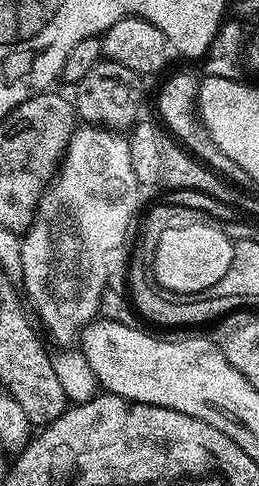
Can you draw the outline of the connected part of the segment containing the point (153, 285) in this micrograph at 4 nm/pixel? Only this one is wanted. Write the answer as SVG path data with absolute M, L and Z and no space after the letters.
M158 204L146 212L136 228L136 239L133 241L134 250L129 253L129 263L126 265L126 287L128 297L134 311L144 321L151 320L154 324L163 324L166 328L186 328L189 324L210 324L239 311L239 301L234 296L224 298L208 298L199 294L193 298L179 298L171 294L156 282L154 273L154 255L156 242L160 242L160 234L169 228L183 228L184 226L200 226L207 223L205 216L198 208L185 208L182 204Z

